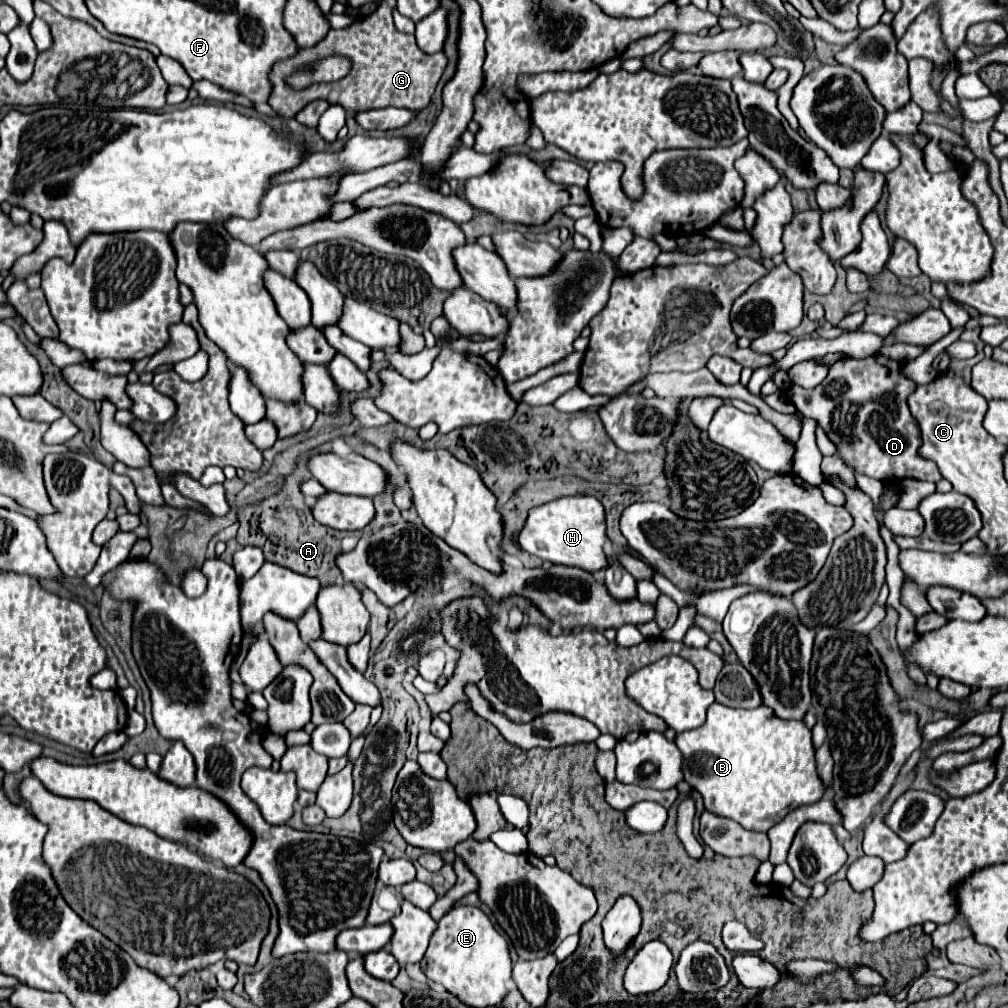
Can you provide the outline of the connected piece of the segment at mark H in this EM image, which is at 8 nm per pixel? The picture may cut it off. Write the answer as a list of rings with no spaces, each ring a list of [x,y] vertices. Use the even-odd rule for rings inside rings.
[[[567,496],[533,508],[519,536],[519,544],[541,560],[561,566],[577,566],[591,574],[607,568],[609,560],[603,550],[607,542],[609,536],[605,524],[605,508],[595,496]]]

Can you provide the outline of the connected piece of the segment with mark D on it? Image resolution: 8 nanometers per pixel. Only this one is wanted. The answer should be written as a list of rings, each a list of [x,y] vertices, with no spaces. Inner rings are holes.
[[[881,354],[863,360],[843,360],[829,368],[827,378],[813,390],[791,386],[785,396],[795,408],[821,424],[825,434],[837,446],[837,454],[857,474],[867,474],[881,482],[915,478],[937,482],[941,478],[935,462],[919,456],[919,426],[909,412],[907,398],[917,384],[901,372],[903,362]],[[855,396],[855,406],[853,406]]]

